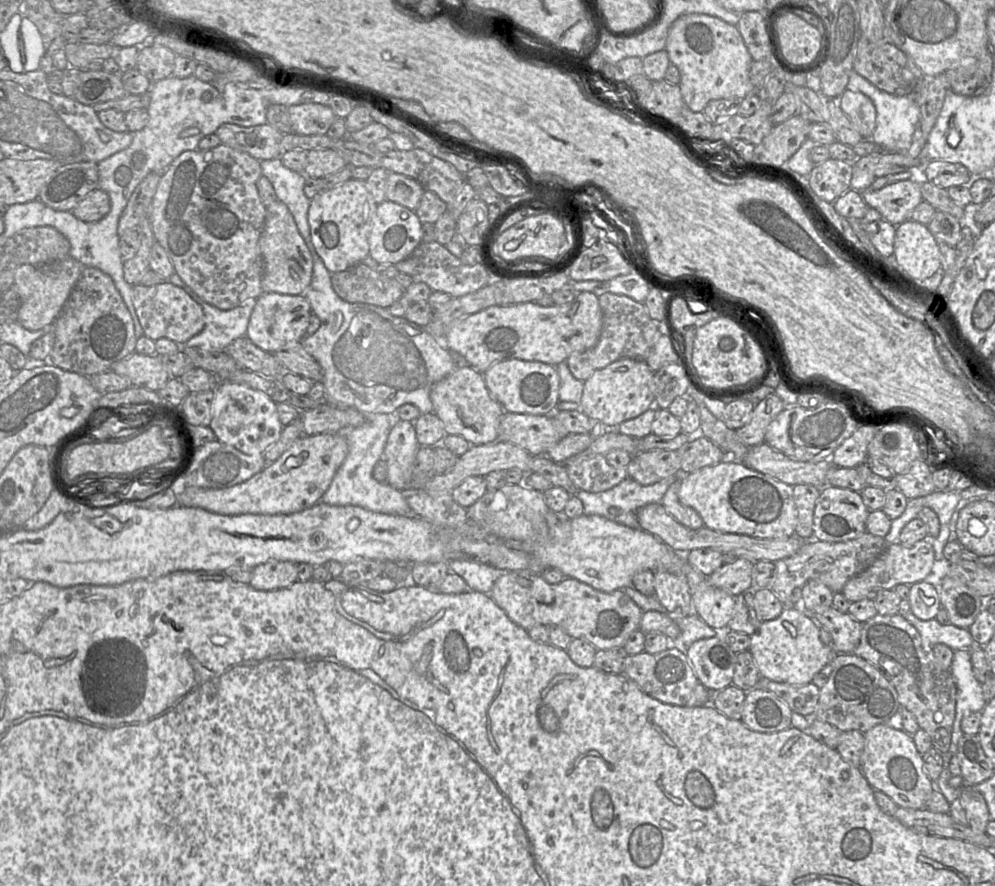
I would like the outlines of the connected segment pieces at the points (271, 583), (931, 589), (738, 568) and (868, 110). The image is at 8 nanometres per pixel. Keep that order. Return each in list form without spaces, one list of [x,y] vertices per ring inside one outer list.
[[[269,561],[252,570],[249,585],[258,591],[274,591],[287,588],[297,580],[297,564],[285,561]]]
[[[939,573],[930,581],[920,581],[910,585],[910,611],[920,620],[934,619],[941,607],[939,599]]]
[[[738,558],[731,564],[723,564],[707,577],[707,581],[733,596],[753,591],[754,563],[745,558]]]
[[[846,89],[838,98],[839,106],[863,138],[870,138],[876,127],[876,108],[861,92]]]

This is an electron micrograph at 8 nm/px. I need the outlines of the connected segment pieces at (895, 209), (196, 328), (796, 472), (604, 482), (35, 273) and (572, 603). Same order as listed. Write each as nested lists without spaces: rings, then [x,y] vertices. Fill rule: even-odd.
[[[921,177],[886,184],[883,188],[860,192],[868,207],[876,209],[894,226],[910,219],[914,208],[923,201]]]
[[[167,280],[153,286],[133,286],[133,305],[144,335],[154,341],[167,338],[183,346],[204,328],[202,307],[183,288]]]
[[[763,442],[750,447],[743,463],[788,485],[811,484],[826,486],[826,475],[832,467],[830,459],[819,462],[794,460]]]
[[[597,454],[585,460],[567,461],[569,463],[564,465],[575,487],[579,490],[587,491],[590,493],[597,493],[609,490],[628,477],[627,468],[613,467],[607,462],[606,456],[602,454]]]
[[[71,256],[48,266],[24,264],[18,267],[14,273],[20,299],[17,322],[29,331],[52,328],[84,268],[85,265]]]
[[[531,571],[504,572],[494,583],[489,593],[494,602],[508,618],[522,628],[559,626],[573,639],[585,639],[597,650],[621,649],[628,637],[639,630],[643,611],[624,590],[601,592],[573,578],[565,578],[558,584],[547,583],[540,574]]]

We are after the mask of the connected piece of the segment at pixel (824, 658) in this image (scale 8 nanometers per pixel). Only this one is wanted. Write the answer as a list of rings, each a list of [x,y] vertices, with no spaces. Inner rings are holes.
[[[784,607],[779,617],[764,621],[758,630],[750,635],[750,653],[756,663],[761,677],[791,685],[805,685],[812,682],[814,676],[828,663],[831,663],[835,653],[831,646],[820,639],[819,624],[800,607]]]

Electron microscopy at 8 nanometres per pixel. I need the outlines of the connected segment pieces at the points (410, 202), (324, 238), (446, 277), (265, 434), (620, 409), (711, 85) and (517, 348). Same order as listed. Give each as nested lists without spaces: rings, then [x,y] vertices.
[[[389,172],[386,182],[386,200],[416,211],[425,190],[414,179],[403,174]]]
[[[349,179],[311,199],[308,209],[311,242],[331,274],[361,263],[369,254],[369,235],[378,204],[365,181]]]
[[[436,240],[421,242],[408,257],[395,266],[398,272],[410,275],[414,282],[425,283],[432,291],[447,293],[451,297],[475,292],[491,281],[488,271],[481,263],[463,264],[460,258],[454,256]]]
[[[220,381],[214,389],[212,418],[209,427],[218,441],[248,454],[263,454],[280,437],[283,425],[277,404],[265,393],[231,381]]]
[[[623,358],[596,370],[584,381],[581,411],[604,428],[616,428],[654,406],[654,372],[641,359]]]
[[[683,15],[672,24],[665,50],[680,72],[681,95],[693,112],[703,112],[712,100],[744,99],[756,92],[749,78],[753,59],[735,25],[710,15]]]
[[[582,291],[577,293],[571,302],[565,304],[548,307],[537,305],[535,302],[493,305],[465,318],[454,320],[446,335],[446,347],[464,356],[470,366],[481,373],[493,364],[506,359],[540,361],[557,366],[573,353],[580,353],[595,346],[601,331],[602,311],[598,297],[589,291]]]

